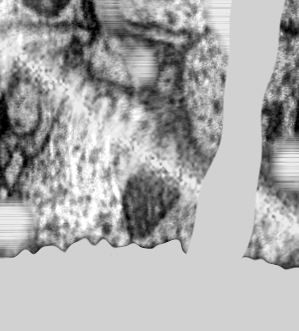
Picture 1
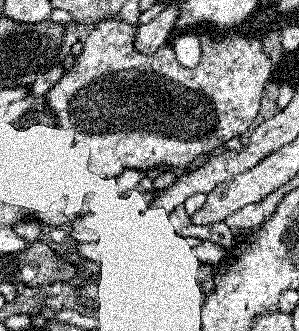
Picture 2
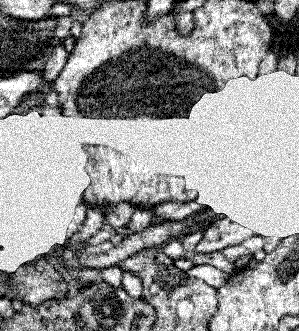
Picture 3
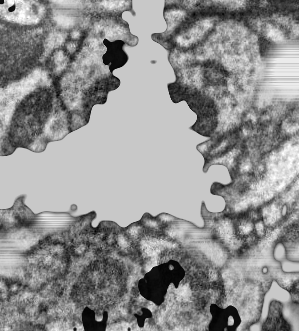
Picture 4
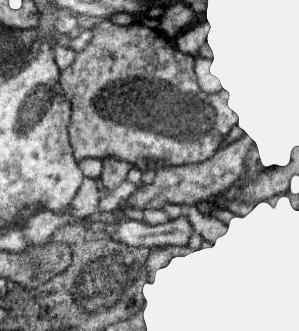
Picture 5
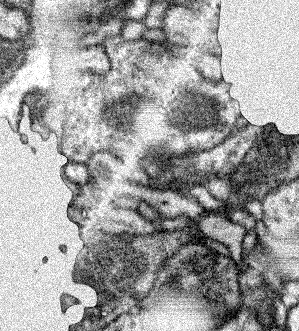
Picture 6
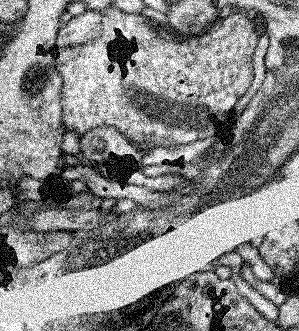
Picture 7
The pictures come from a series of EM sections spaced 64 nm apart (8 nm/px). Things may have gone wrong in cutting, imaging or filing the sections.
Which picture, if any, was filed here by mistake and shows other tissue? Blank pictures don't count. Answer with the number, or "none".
1

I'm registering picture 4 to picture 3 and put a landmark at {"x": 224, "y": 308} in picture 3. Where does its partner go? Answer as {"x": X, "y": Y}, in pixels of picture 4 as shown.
{"x": 224, "y": 288}

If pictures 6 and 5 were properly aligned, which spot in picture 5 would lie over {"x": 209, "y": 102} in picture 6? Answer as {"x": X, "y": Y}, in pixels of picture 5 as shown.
{"x": 204, "y": 111}

